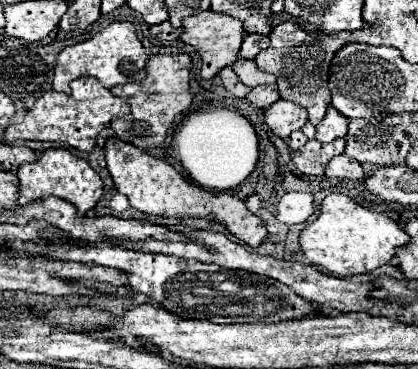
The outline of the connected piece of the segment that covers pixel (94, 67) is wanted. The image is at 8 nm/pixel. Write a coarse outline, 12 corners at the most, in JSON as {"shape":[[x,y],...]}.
{"shape":[[131,22],[67,46],[53,90],[95,76],[105,88],[141,80],[147,52]]}

